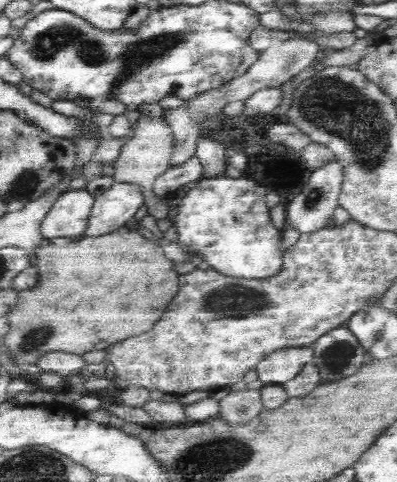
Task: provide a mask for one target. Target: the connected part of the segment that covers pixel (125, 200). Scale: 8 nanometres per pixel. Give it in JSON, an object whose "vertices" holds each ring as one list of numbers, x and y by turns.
{"vertices":[[115,180,104,193,95,196,85,235,105,235,124,227,144,201,145,192,137,182]]}

